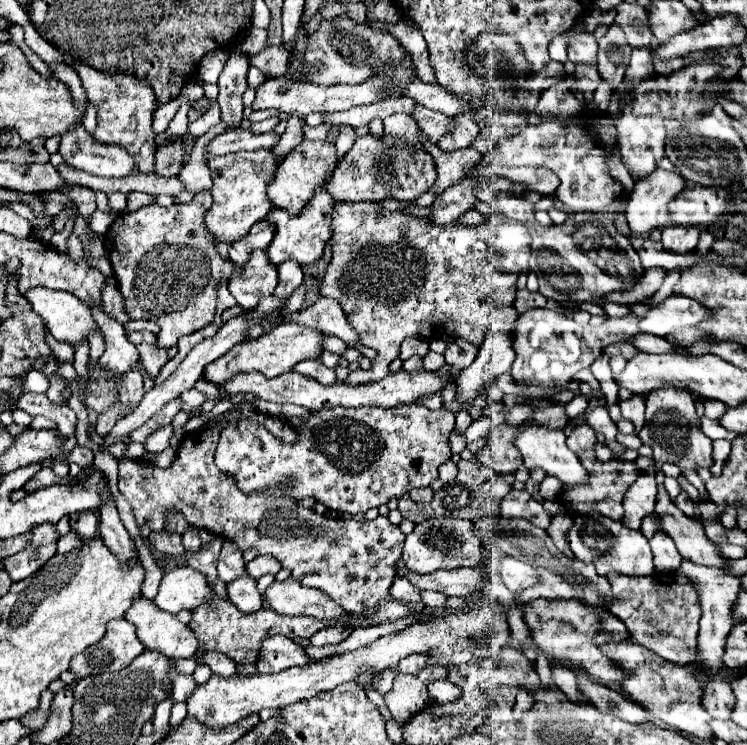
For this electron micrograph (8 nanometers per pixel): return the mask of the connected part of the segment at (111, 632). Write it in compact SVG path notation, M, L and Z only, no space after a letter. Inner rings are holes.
M124 618L110 620L104 638L88 646L82 654L74 656L68 670L76 678L118 672L126 668L136 656L140 656L140 652L144 652L144 646L136 636L134 624Z

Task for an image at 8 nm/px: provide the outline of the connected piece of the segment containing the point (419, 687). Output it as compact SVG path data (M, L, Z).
M400 672L394 678L392 690L384 698L390 714L400 726L404 720L418 712L418 706L426 706L430 702L426 686L422 682L416 682L416 676L406 676Z

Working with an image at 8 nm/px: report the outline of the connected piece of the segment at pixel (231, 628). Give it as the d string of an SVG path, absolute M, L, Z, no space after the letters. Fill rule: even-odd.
M212 590L212 600L208 604L202 604L198 610L194 610L190 628L198 638L198 646L202 650L216 650L232 658L234 662L254 662L258 656L260 642L264 638L277 634L284 634L290 640L296 638L310 638L314 632L322 630L322 620L314 616L286 616L286 614L276 614L272 610L258 610L252 614L240 612L228 598L220 598Z

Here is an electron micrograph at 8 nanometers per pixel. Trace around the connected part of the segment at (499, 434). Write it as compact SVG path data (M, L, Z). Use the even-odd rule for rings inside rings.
M498 426L490 432L488 438L488 466L494 468L500 474L514 474L520 466L520 452L516 452L516 446L512 444L512 434L516 434L516 426ZM502 466L502 468L500 468Z

